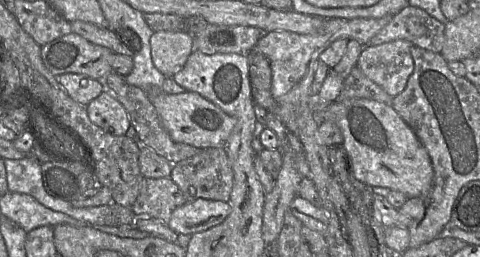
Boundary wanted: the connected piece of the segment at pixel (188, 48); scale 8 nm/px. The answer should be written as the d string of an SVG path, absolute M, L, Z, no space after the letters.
M157 31L150 38L150 47L155 67L172 78L195 50L194 36L186 31Z

